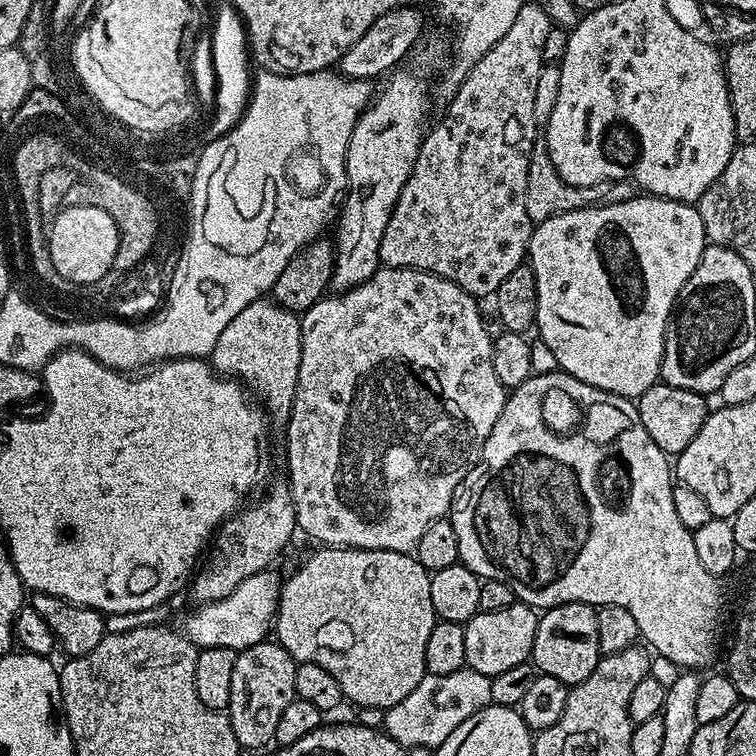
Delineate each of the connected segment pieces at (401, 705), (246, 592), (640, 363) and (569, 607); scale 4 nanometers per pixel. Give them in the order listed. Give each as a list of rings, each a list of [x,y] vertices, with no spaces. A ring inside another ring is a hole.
[[[467,666],[459,668],[454,674],[442,674],[441,676],[425,675],[402,702],[398,702],[393,708],[384,713],[383,731],[388,733],[394,742],[398,742],[409,750],[414,748],[431,748],[435,750],[470,714],[482,710],[492,703],[490,698],[491,676],[478,674],[478,670]]]
[[[265,570],[246,578],[237,588],[228,595],[225,600],[215,600],[209,604],[201,604],[193,607],[193,612],[184,620],[182,631],[188,641],[202,648],[229,648],[236,653],[244,651],[245,648],[255,644],[265,643],[269,639],[276,623],[276,607],[280,605],[280,589],[282,587],[281,577],[275,576],[275,571]]]
[[[637,194],[626,202],[618,202],[610,206],[575,208],[566,214],[546,218],[546,222],[535,225],[528,243],[526,257],[536,279],[536,323],[534,328],[535,331],[540,331],[538,339],[546,342],[546,346],[550,346],[550,351],[554,353],[554,358],[558,358],[559,371],[569,372],[574,378],[578,378],[598,390],[612,392],[616,396],[625,398],[639,398],[643,392],[650,390],[650,386],[654,386],[660,380],[664,335],[668,332],[668,326],[676,306],[676,298],[680,295],[686,278],[690,278],[690,274],[694,274],[705,247],[706,237],[699,207],[647,194]]]
[[[559,604],[547,609],[537,619],[531,663],[536,665],[537,673],[558,678],[558,682],[569,686],[581,684],[590,678],[590,670],[598,666],[601,658],[598,646],[598,622],[596,608],[591,604]]]

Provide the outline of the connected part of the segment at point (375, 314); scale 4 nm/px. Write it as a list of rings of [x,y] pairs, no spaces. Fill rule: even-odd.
[[[381,267],[367,280],[358,286],[354,286],[349,292],[325,295],[323,300],[314,302],[310,310],[306,310],[300,316],[300,329],[302,330],[302,362],[298,362],[298,386],[294,390],[294,406],[290,410],[290,418],[286,425],[288,431],[288,477],[286,483],[292,492],[292,501],[296,511],[296,527],[301,533],[305,532],[315,543],[320,546],[335,546],[337,548],[369,548],[370,550],[390,550],[391,552],[411,553],[418,546],[418,538],[426,531],[430,522],[445,519],[449,515],[454,498],[454,490],[466,478],[468,471],[478,462],[482,454],[482,446],[486,438],[490,438],[490,430],[494,430],[494,422],[498,422],[498,414],[502,414],[506,389],[502,382],[498,382],[498,374],[494,374],[494,362],[492,361],[493,333],[488,333],[484,325],[484,316],[480,313],[477,297],[471,296],[466,290],[462,290],[454,282],[446,278],[436,276],[432,272],[419,272],[417,268],[386,268]]]

